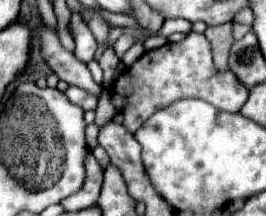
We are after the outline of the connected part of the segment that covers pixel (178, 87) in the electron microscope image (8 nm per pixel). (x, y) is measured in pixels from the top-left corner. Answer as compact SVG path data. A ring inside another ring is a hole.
M190 31L188 37L180 43L166 43L160 49L146 51L134 65L130 65L114 83L112 87L112 103L124 115L124 127L134 133L154 111L168 107L178 99L202 99L210 105L236 113L248 99L248 89L234 79L232 71L216 71L212 63L210 43L202 33Z

